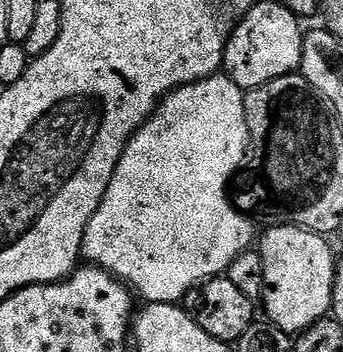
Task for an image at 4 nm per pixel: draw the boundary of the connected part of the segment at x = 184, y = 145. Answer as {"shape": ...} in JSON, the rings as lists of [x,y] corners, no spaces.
{"shape":[[[225,75],[181,85],[162,98],[154,114],[135,131],[120,163],[116,163],[116,175],[112,175],[104,199],[84,231],[82,257],[90,260],[87,262],[91,266],[125,281],[141,300],[143,297],[143,302],[172,305],[181,302],[201,281],[223,276],[232,259],[247,252],[253,241],[255,244],[255,222],[239,213],[231,194],[226,194],[234,172],[243,168],[250,148],[245,102],[243,89]]]}

